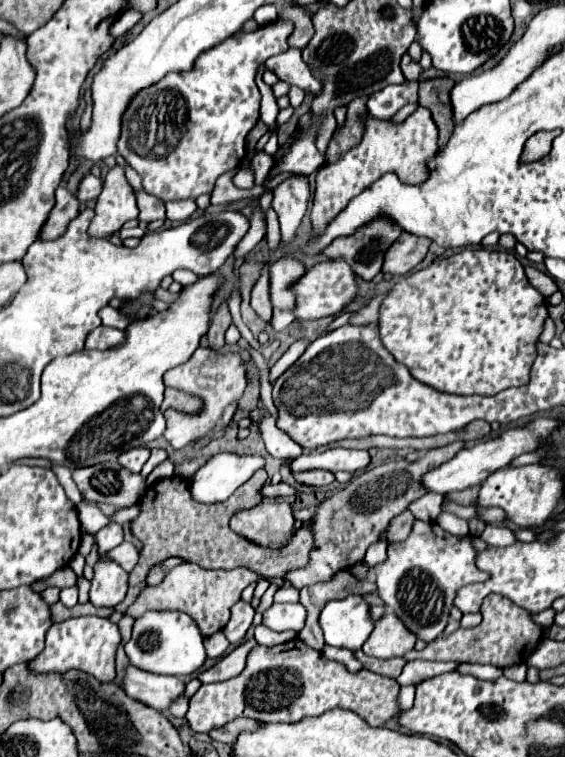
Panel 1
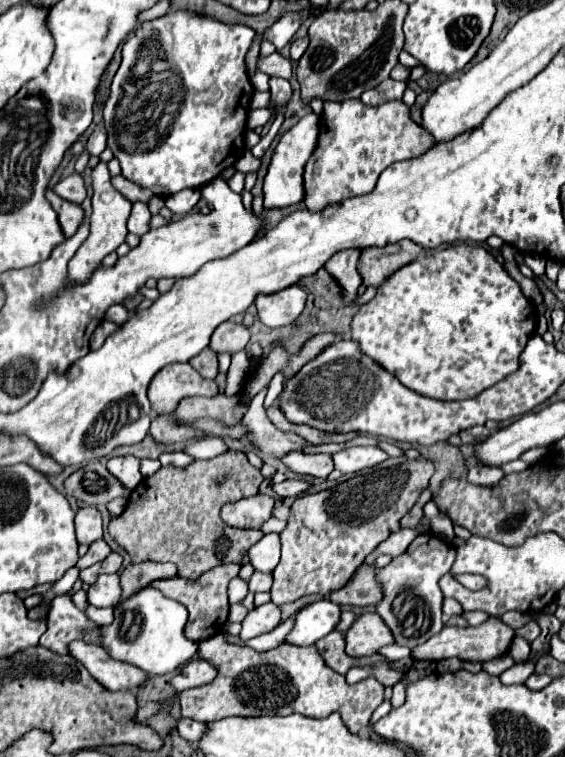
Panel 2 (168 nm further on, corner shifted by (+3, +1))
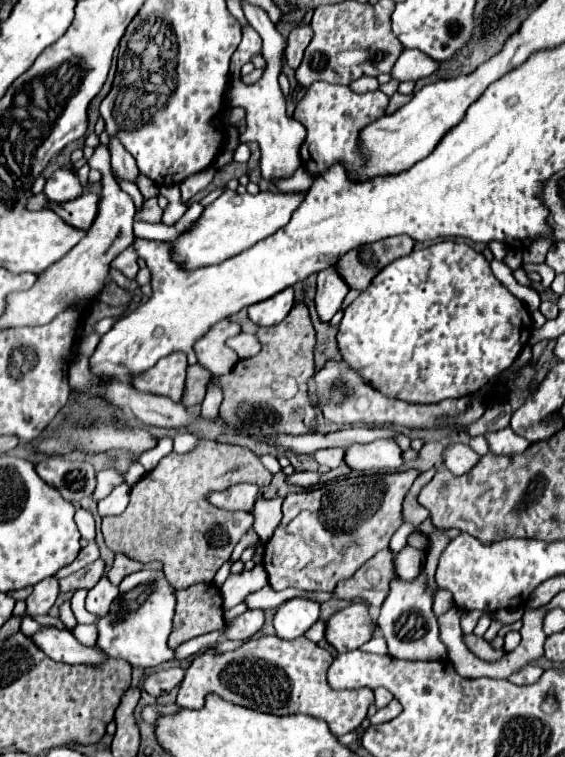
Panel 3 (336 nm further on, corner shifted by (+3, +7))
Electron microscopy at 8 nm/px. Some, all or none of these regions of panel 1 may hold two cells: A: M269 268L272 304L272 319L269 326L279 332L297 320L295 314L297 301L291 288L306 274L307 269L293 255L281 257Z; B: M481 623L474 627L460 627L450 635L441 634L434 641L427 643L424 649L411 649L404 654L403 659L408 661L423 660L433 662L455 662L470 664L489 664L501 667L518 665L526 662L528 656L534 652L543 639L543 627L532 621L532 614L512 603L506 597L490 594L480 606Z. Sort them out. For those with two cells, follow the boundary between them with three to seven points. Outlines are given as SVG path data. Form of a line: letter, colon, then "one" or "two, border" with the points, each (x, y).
A: one
B: one

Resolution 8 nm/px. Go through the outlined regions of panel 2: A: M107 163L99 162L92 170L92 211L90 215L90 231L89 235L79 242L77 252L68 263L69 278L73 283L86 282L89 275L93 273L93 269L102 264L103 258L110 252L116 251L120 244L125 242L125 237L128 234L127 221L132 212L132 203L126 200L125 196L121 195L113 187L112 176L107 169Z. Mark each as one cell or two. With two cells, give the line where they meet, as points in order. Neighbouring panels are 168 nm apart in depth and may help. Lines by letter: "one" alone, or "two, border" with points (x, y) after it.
A: one

